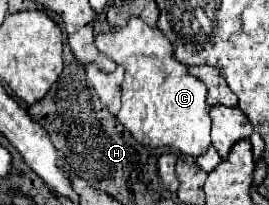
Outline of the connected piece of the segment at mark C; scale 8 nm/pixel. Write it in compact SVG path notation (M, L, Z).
M129 18L127 26L111 28L95 38L99 52L125 66L125 80L121 86L121 110L117 120L133 134L137 142L149 148L171 146L185 156L201 156L209 144L211 118L207 106L207 88L195 76L189 76L187 66L177 62L173 46L165 40L159 28L147 26L141 18Z

